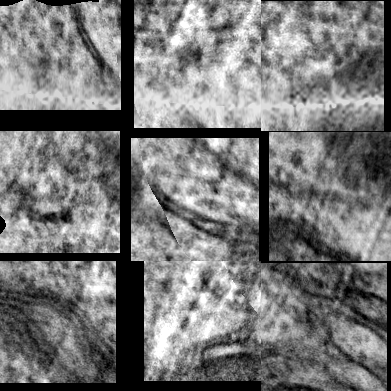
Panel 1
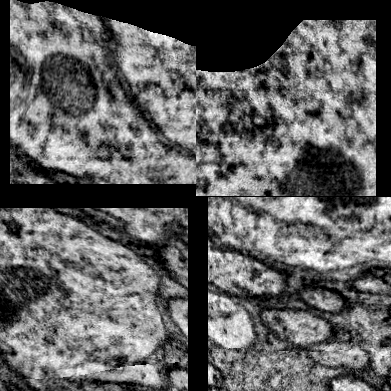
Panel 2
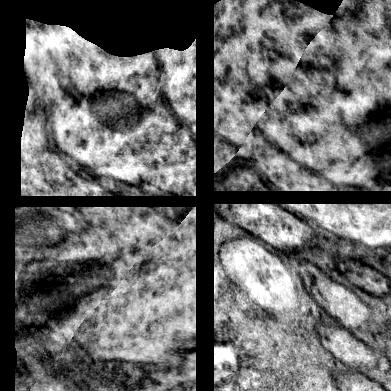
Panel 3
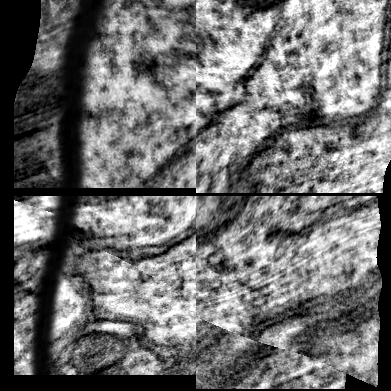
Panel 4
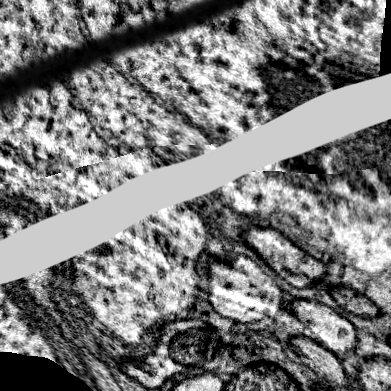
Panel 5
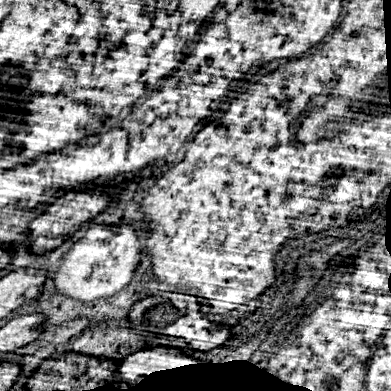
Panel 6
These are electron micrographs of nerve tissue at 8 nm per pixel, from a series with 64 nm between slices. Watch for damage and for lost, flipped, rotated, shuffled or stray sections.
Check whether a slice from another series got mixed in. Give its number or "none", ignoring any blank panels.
none

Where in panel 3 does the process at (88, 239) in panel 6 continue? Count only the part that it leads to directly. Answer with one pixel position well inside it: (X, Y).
(267, 280)

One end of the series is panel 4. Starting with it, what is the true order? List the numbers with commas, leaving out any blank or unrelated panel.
4, 1, 5, 6, 2, 3

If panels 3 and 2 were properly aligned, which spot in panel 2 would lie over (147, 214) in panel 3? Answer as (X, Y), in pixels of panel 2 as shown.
(81, 231)

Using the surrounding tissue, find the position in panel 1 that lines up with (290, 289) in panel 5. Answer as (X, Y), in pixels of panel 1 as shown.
(303, 296)

